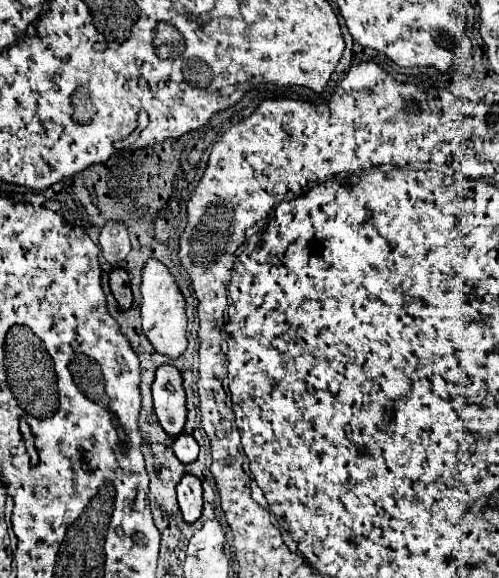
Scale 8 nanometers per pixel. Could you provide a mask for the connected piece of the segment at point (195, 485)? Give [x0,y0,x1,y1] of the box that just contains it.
[177,475,203,523]

